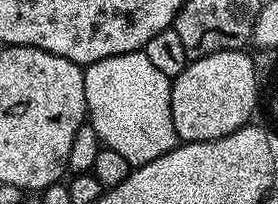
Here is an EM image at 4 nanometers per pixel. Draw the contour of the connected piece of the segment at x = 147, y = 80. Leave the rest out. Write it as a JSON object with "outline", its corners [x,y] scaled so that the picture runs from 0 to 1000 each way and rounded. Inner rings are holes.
{"outline":[[[514,245],[468,265],[424,265],[396,284],[367,284],[353,304],[302,333],[302,417],[317,500],[313,583],[360,676],[363,711],[396,735],[424,735],[439,775],[453,775],[464,814],[536,804],[583,755],[619,740],[640,701],[626,637],[626,578],[612,480],[619,475],[619,392],[583,343],[525,284]]]}

